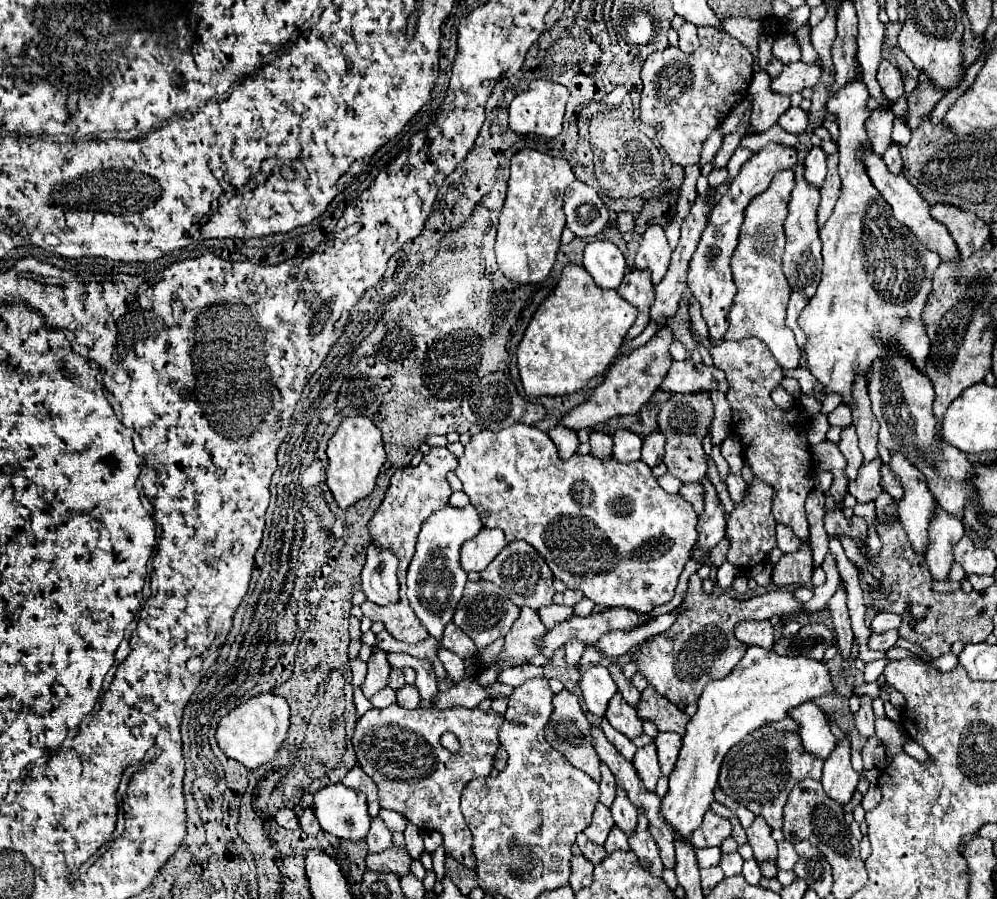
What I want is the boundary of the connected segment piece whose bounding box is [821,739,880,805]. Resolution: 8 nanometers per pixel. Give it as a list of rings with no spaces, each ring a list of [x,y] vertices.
[[[843,739],[841,743],[837,743],[835,751],[825,759],[821,785],[823,785],[823,791],[827,793],[827,797],[835,799],[839,805],[847,805],[861,779],[867,779],[870,784],[877,784],[879,775],[880,771],[877,768],[868,771],[868,775],[857,773],[851,767],[849,741]]]

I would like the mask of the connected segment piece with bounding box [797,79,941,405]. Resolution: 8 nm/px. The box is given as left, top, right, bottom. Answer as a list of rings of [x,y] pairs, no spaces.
[[[853,81],[845,85],[841,91],[837,91],[829,101],[827,101],[827,111],[835,113],[837,123],[839,123],[839,177],[841,177],[841,195],[835,203],[833,215],[825,221],[823,227],[819,227],[819,237],[823,243],[823,273],[821,273],[821,283],[817,287],[817,293],[813,299],[809,299],[807,307],[801,311],[797,317],[799,327],[807,335],[805,343],[805,357],[807,357],[807,369],[815,375],[817,383],[821,385],[821,393],[831,395],[839,393],[841,403],[853,405],[853,383],[857,375],[867,375],[871,371],[873,361],[877,359],[877,335],[881,337],[885,349],[893,347],[911,359],[915,363],[915,369],[927,375],[925,363],[927,355],[931,349],[931,343],[927,339],[921,313],[923,307],[931,295],[931,279],[935,269],[941,265],[939,255],[927,251],[903,223],[899,223],[891,215],[891,207],[887,207],[887,201],[875,191],[871,179],[867,177],[867,171],[861,163],[861,145],[867,143],[867,133],[865,133],[865,121],[869,117],[869,109],[865,107],[869,99],[865,83]]]

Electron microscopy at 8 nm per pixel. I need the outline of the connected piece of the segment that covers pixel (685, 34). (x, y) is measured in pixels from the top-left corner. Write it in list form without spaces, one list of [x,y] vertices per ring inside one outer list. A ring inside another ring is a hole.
[[[683,23],[679,27],[679,49],[683,53],[693,53],[699,47],[699,37],[697,37],[697,27],[693,23]]]

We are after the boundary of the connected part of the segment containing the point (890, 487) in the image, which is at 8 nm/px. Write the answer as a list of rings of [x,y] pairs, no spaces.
[[[881,465],[881,487],[883,487],[893,499],[897,499],[897,501],[903,497],[901,481],[899,481],[899,477],[897,477],[887,465]]]

